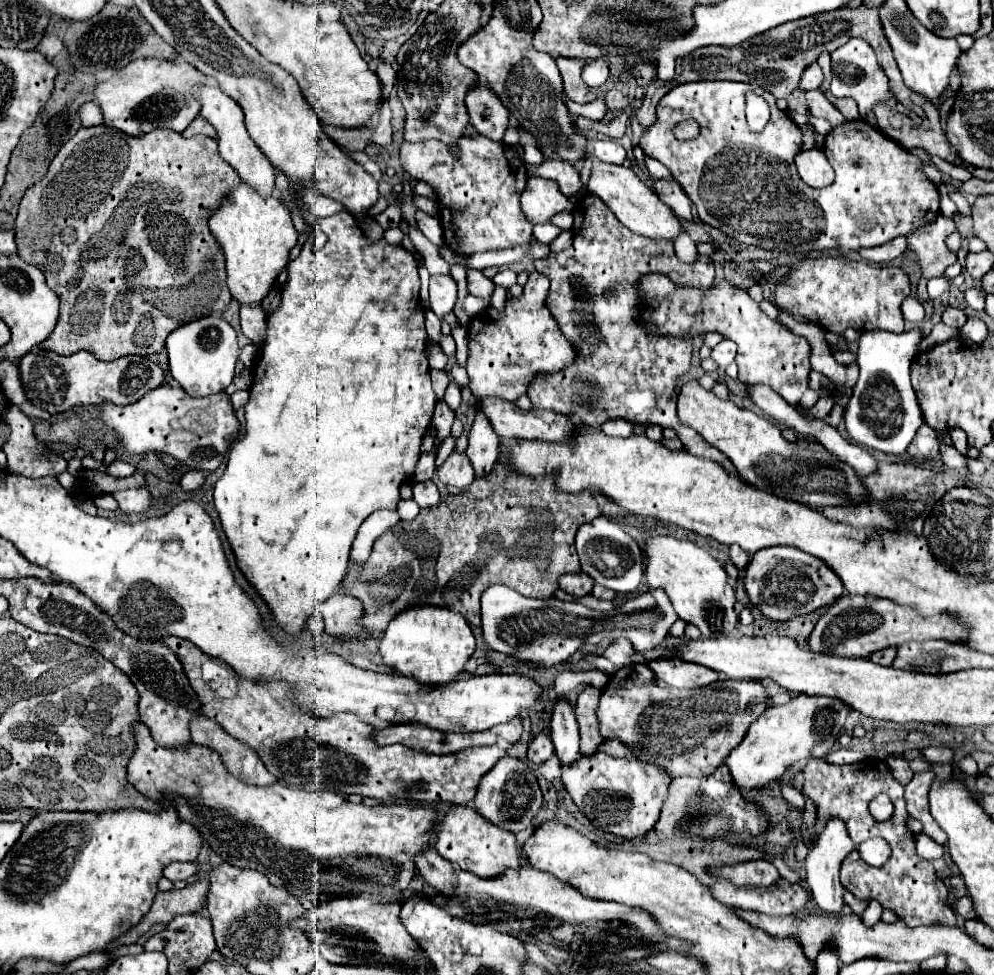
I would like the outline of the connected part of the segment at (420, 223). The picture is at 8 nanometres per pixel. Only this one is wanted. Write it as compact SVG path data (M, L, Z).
M417 211L415 213L415 221L417 221L417 227L421 229L421 233L437 247L441 247L445 241L443 241L443 231L441 231L441 223L437 217L433 215L427 215L425 211Z

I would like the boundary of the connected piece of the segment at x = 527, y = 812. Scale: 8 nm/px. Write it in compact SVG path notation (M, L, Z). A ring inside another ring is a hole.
M505 755L483 775L473 803L475 803L475 809L481 813L481 817L485 817L493 825L507 829L507 831L515 833L517 837L525 839L527 831L533 825L531 821L543 803L543 795L541 795L533 769L527 763L523 763L521 759Z

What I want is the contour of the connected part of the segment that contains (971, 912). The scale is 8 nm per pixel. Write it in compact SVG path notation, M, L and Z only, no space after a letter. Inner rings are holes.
M969 895L957 899L957 903L955 903L955 911L957 911L957 915L961 915L963 919L973 919L973 917L977 917L975 903L973 903L973 899L969 899Z

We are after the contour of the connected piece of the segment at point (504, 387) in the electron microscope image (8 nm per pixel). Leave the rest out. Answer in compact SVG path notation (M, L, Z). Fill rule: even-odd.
M531 273L525 283L523 297L509 297L505 311L499 313L493 307L487 307L483 313L471 319L469 323L469 389L479 397L499 397L515 403L521 395L527 393L529 383L539 375L559 373L575 361L573 345L565 339L557 321L545 307L547 297L547 277L541 273Z

